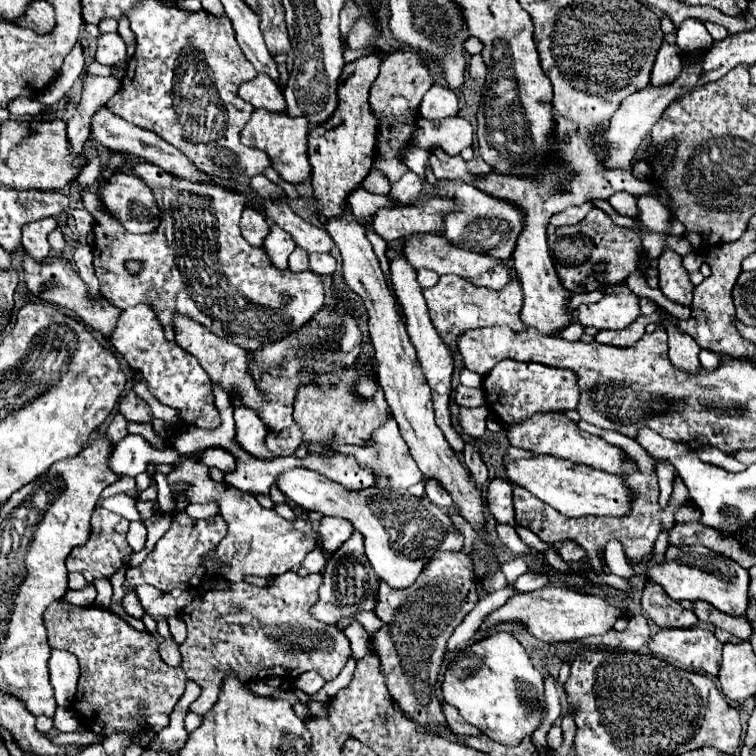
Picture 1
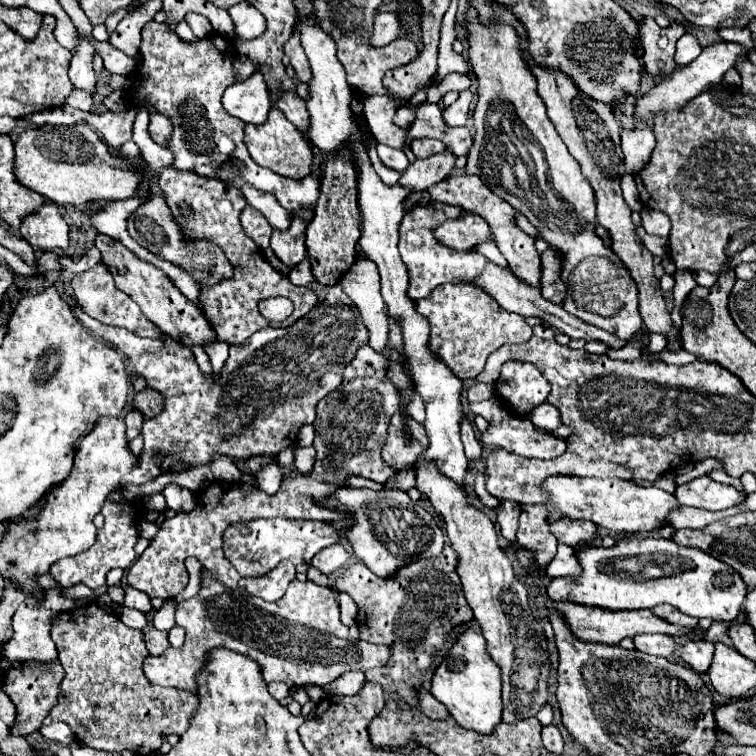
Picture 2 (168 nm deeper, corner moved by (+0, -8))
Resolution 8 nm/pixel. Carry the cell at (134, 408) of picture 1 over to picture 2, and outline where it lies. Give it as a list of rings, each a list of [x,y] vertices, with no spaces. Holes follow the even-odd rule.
[[[145,388],[141,392],[135,394],[133,398],[133,408],[139,410],[143,414],[143,420],[149,420],[153,418],[157,412],[163,410],[163,398],[159,392],[151,390],[151,388]]]

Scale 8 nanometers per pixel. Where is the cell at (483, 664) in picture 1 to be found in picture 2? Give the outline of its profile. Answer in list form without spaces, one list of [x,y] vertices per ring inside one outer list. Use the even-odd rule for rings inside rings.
[[[467,630],[459,636],[457,644],[447,652],[445,660],[435,670],[431,682],[431,694],[443,702],[455,722],[467,730],[475,730],[483,736],[495,732],[495,728],[503,722],[503,700],[501,700],[501,668],[487,656],[487,642],[481,634]]]

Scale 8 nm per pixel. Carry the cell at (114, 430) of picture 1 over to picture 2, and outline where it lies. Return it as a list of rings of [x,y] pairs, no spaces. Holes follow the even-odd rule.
[[[127,408],[127,410],[123,412],[123,420],[125,420],[125,426],[127,426],[127,438],[129,438],[129,440],[133,440],[135,436],[141,434],[143,418],[141,418],[141,414],[139,414],[137,410]]]

